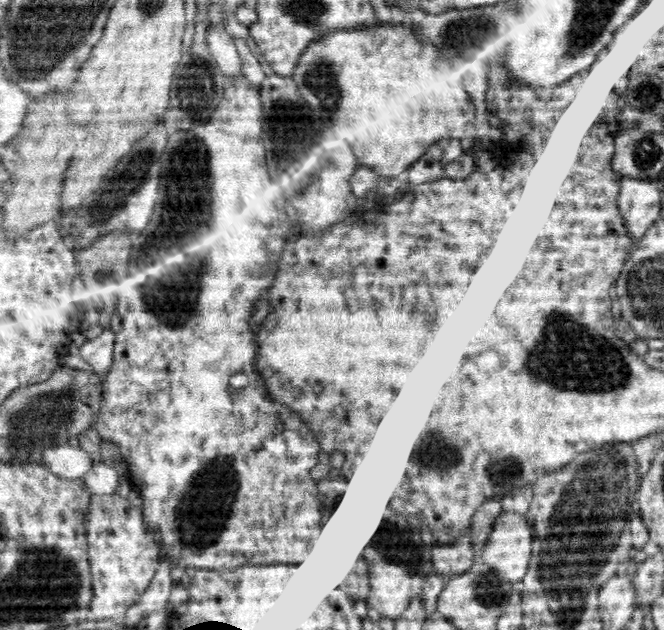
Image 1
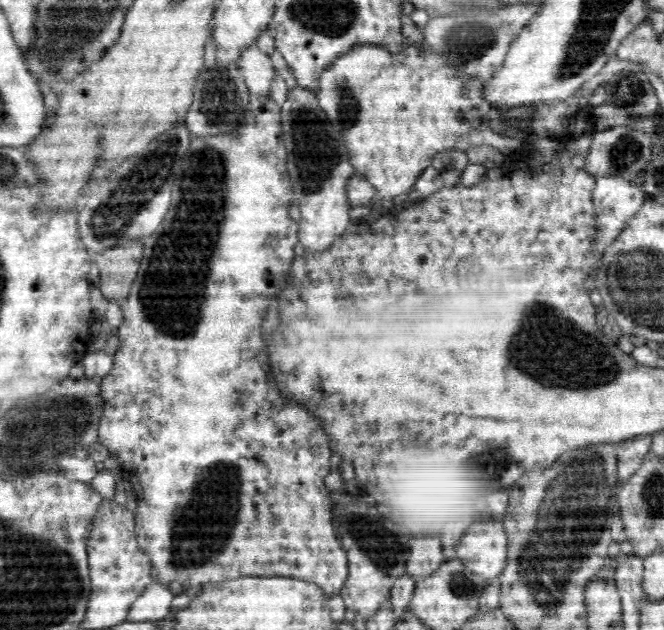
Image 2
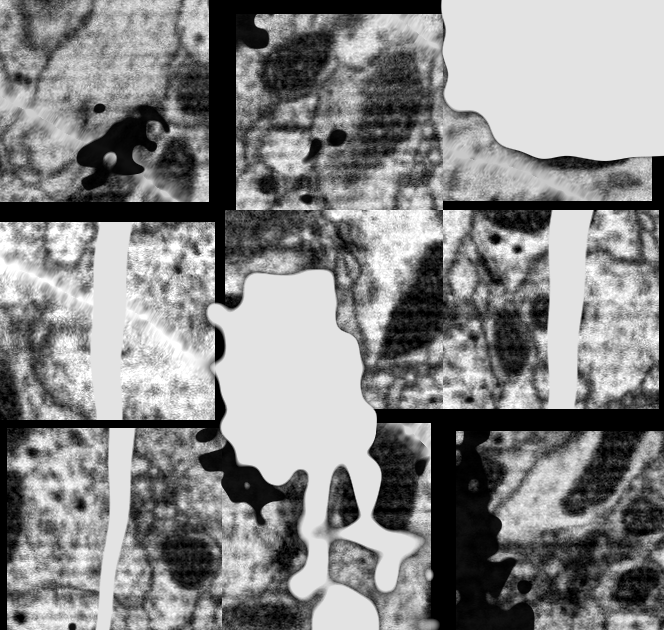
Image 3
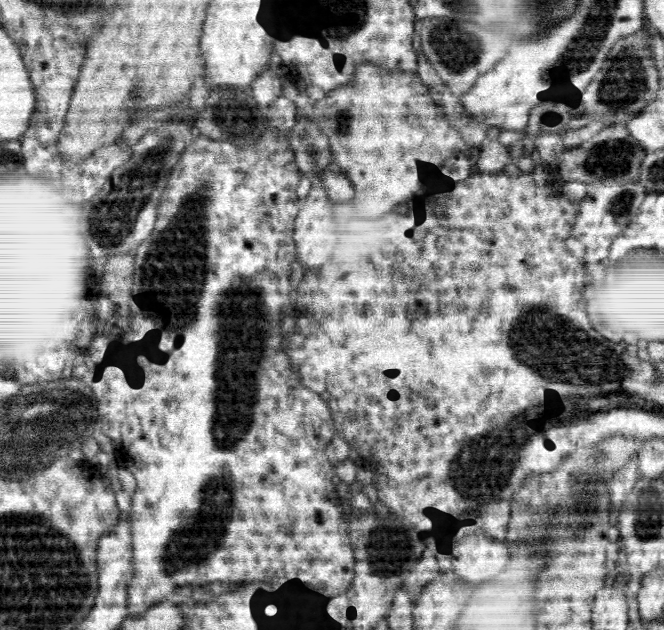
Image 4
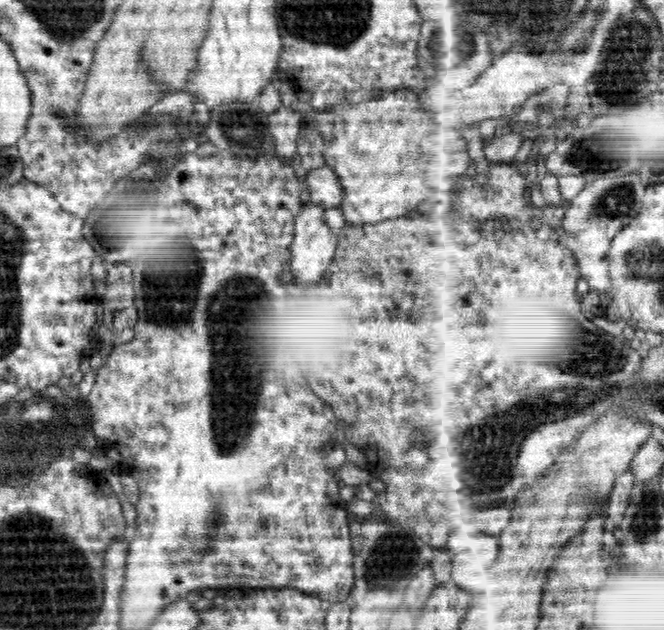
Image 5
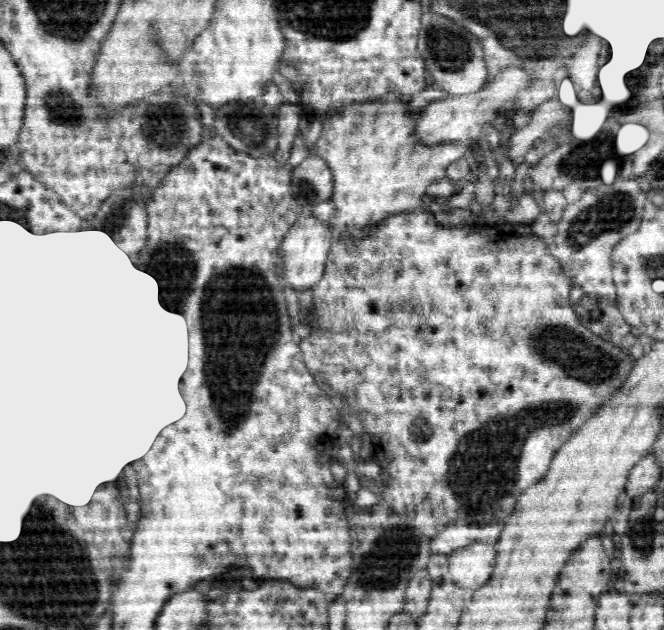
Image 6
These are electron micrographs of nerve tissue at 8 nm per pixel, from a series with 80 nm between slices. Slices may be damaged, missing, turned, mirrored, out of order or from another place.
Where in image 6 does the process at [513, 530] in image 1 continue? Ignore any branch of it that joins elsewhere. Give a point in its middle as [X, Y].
[471, 568]

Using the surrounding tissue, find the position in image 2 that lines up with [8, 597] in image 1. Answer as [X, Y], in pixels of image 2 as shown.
[3, 603]

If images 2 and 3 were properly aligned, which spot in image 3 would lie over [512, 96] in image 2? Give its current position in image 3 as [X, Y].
[528, 524]

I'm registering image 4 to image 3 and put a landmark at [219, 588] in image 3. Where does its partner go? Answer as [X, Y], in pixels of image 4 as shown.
[415, 576]

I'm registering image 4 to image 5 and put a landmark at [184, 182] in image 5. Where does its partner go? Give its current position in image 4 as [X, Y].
[183, 175]

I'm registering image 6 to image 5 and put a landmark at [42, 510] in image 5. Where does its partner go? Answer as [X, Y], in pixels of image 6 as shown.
[41, 503]

